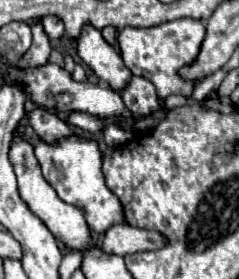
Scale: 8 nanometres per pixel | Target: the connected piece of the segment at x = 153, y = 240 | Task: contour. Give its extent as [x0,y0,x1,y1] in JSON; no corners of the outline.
[102,222,166,256]

